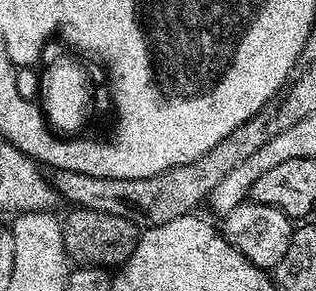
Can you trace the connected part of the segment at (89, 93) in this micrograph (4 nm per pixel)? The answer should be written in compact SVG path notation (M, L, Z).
M50 41L41 50L41 99L39 106L49 130L62 137L82 134L93 111L93 75L85 68L86 60L74 48L61 41Z

